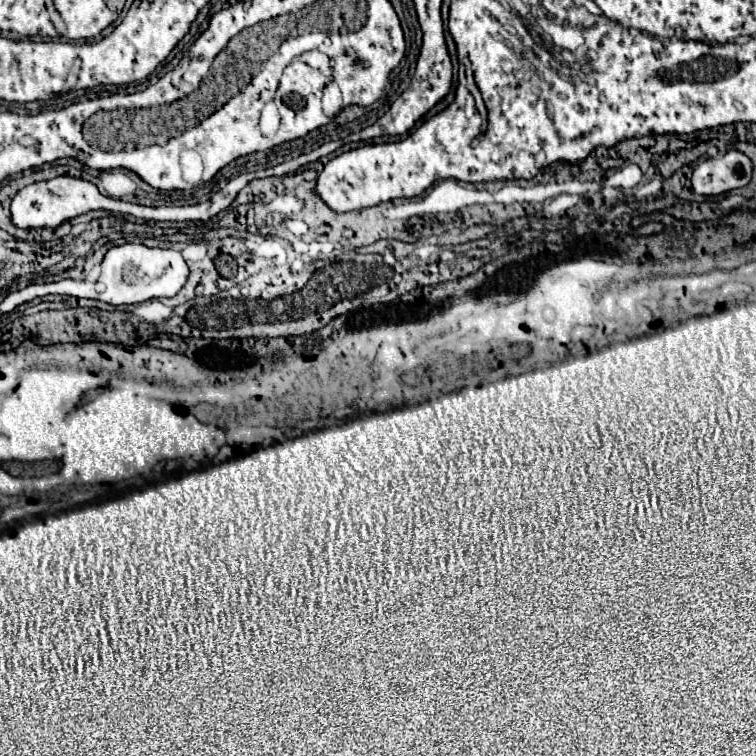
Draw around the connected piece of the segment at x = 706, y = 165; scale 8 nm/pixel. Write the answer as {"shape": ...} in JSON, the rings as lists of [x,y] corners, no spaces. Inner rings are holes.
{"shape":[[[729,150],[721,158],[709,158],[693,170],[693,190],[703,196],[717,196],[733,188],[747,186],[751,180],[751,160],[739,152]]]}

